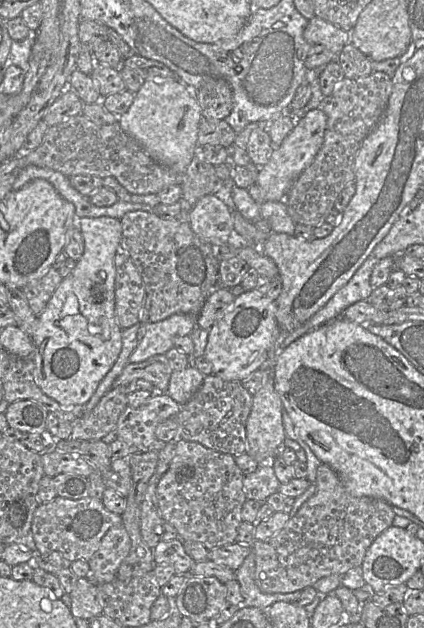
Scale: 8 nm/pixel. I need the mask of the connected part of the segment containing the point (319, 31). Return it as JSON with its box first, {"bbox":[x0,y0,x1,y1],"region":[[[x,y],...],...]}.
{"bbox":[303,16,351,53],"region":[[[317,16],[308,20],[303,37],[311,45],[324,45],[335,53],[340,53],[346,44],[351,43],[350,32]]]}

